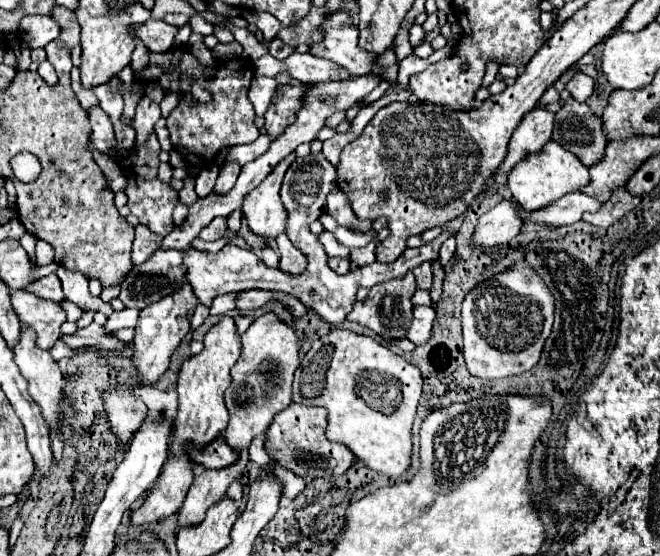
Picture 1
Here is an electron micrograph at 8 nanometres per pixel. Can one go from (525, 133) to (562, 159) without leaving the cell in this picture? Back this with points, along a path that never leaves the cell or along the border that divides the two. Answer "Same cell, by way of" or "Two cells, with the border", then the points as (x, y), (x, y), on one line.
Two cells, with the border (519, 163), (520, 160), (523, 160), (524, 156), (527, 156), (529, 153), (539, 152), (544, 147), (544, 144), (547, 144), (551, 139)

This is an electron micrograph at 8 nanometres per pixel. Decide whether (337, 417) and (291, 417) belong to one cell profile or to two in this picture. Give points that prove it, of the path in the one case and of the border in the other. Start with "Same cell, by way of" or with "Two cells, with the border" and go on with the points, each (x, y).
Two cells, with the border (293, 403), (325, 408), (327, 410), (327, 428), (325, 429), (327, 439), (333, 443), (346, 446), (354, 454), (355, 461)

